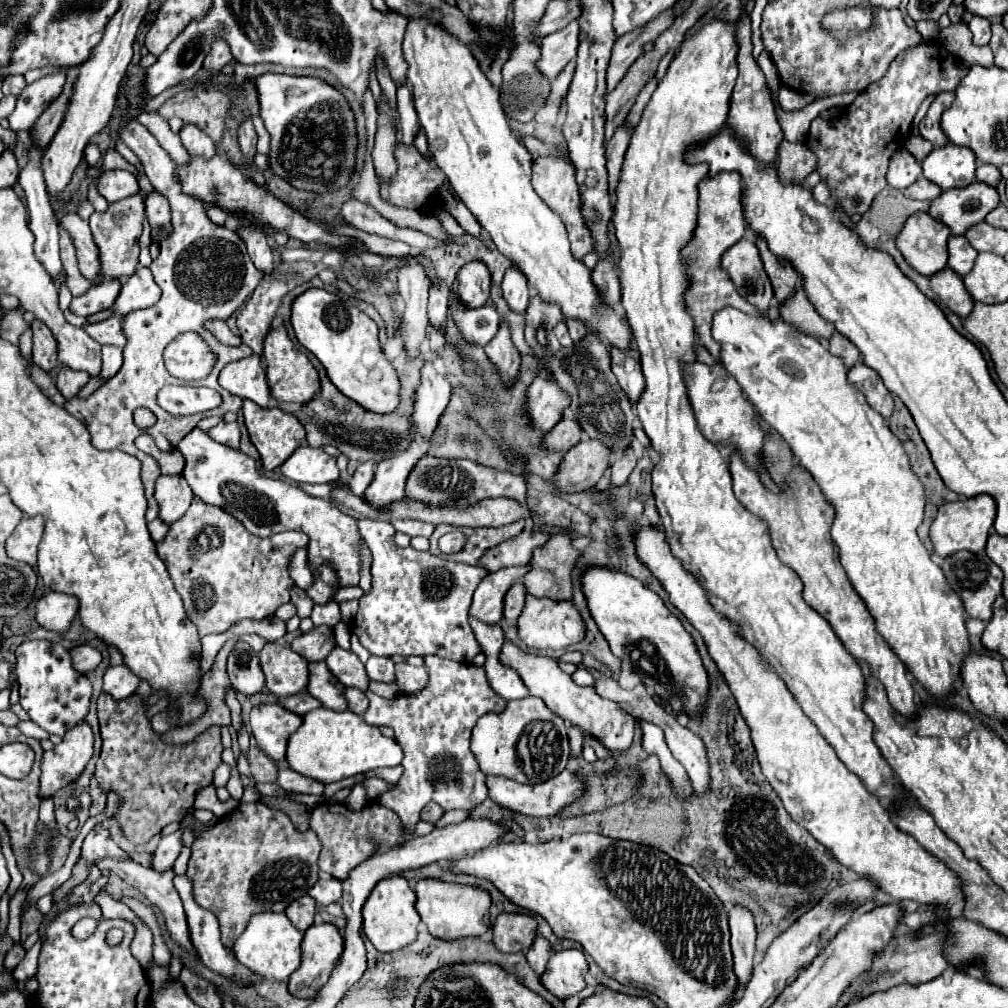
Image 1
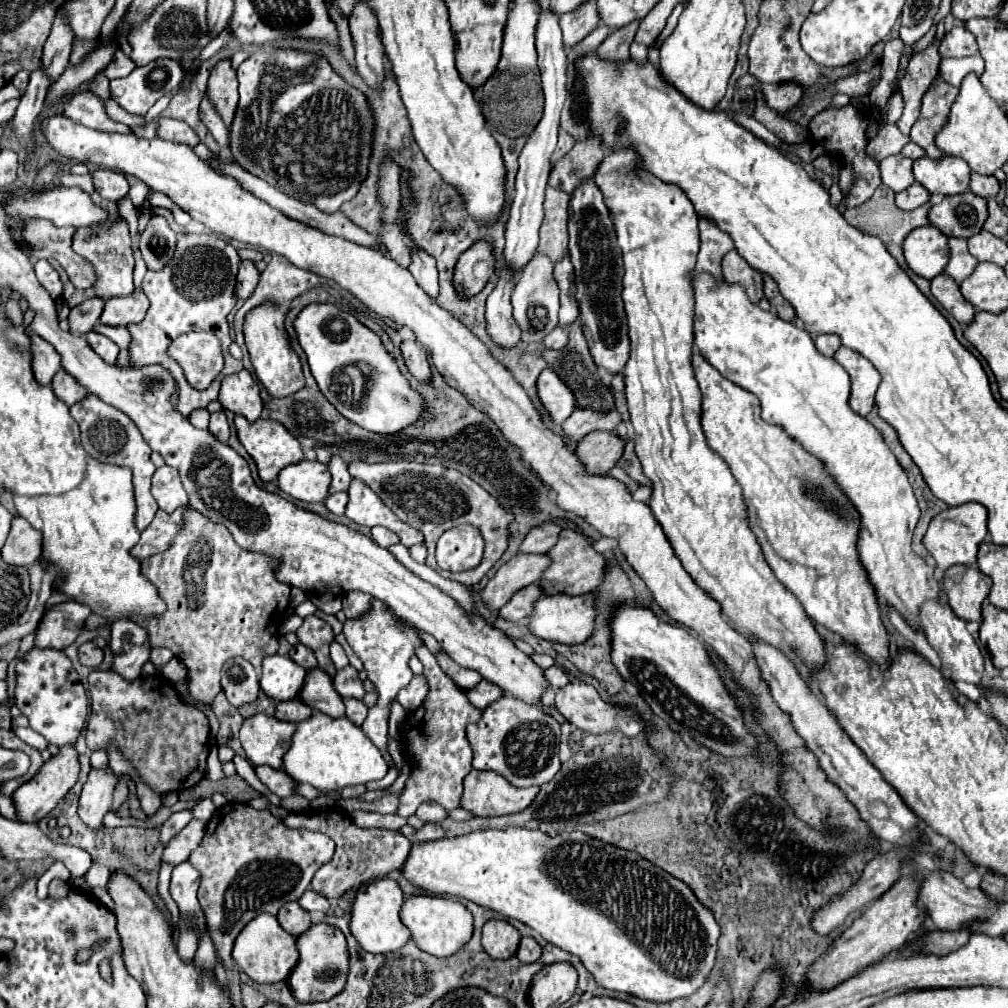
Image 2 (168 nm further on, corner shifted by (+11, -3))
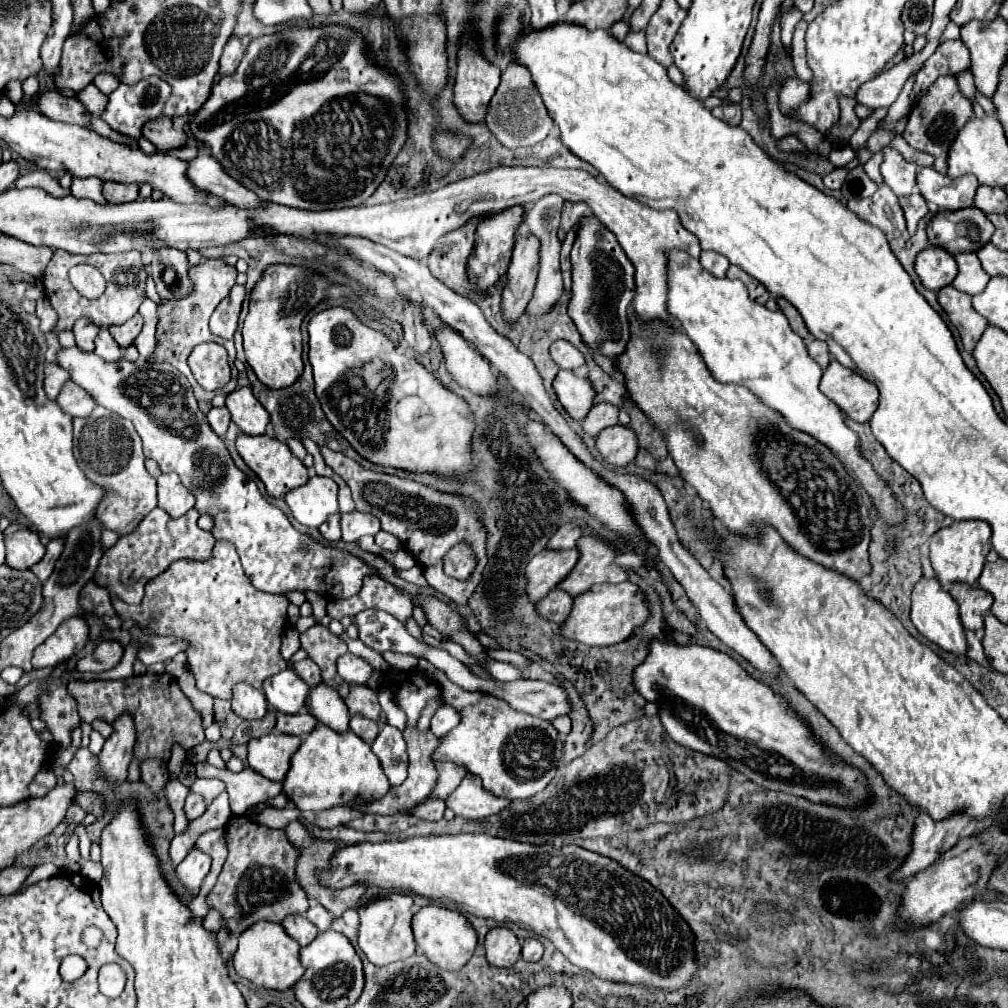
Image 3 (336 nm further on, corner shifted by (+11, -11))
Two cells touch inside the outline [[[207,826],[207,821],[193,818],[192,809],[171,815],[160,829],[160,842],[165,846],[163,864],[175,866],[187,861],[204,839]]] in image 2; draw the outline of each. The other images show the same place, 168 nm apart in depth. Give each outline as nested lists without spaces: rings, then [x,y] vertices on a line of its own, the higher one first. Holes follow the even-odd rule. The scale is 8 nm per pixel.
[[[184,809],[184,811],[178,811],[171,815],[161,826],[160,842],[162,842],[164,846],[168,844],[168,841],[171,841],[172,837],[182,831],[191,820],[193,820],[192,809]]]
[[[193,818],[171,841],[165,845],[163,852],[163,864],[178,865],[190,857],[205,836],[208,822]]]

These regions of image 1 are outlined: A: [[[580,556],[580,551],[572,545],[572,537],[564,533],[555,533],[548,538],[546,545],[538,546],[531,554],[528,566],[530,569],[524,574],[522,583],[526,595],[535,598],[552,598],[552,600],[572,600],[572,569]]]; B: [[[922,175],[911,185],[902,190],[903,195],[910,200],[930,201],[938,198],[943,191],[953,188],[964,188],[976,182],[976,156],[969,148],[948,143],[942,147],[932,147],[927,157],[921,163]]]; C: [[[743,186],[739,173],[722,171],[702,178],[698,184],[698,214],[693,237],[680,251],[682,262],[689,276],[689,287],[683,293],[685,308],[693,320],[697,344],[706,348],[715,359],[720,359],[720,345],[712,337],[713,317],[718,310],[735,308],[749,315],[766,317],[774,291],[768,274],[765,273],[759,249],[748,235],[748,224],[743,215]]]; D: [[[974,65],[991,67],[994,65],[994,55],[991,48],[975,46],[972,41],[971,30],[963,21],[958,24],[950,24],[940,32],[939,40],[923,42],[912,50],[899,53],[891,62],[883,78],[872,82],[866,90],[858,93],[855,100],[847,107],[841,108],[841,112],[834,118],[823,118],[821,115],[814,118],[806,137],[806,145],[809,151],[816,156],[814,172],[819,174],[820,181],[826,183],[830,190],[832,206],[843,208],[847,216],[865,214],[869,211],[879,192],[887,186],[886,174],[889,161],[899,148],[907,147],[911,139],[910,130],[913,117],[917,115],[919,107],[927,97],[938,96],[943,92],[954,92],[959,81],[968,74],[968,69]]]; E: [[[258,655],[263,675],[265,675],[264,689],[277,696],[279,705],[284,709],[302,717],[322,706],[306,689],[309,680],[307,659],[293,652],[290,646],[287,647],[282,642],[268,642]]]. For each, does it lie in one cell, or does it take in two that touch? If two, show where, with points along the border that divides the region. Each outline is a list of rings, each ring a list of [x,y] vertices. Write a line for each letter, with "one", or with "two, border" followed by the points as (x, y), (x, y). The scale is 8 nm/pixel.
A: one
B: two, border (922, 174), (932, 181), (943, 190)
C: two, border (747, 235), (741, 237), (721, 255), (719, 265), (730, 278), (734, 288), (765, 313)
D: two, border (939, 40), (946, 49), (970, 66)
E: two, border (305, 689), (303, 688), (292, 695), (280, 696), (278, 698)

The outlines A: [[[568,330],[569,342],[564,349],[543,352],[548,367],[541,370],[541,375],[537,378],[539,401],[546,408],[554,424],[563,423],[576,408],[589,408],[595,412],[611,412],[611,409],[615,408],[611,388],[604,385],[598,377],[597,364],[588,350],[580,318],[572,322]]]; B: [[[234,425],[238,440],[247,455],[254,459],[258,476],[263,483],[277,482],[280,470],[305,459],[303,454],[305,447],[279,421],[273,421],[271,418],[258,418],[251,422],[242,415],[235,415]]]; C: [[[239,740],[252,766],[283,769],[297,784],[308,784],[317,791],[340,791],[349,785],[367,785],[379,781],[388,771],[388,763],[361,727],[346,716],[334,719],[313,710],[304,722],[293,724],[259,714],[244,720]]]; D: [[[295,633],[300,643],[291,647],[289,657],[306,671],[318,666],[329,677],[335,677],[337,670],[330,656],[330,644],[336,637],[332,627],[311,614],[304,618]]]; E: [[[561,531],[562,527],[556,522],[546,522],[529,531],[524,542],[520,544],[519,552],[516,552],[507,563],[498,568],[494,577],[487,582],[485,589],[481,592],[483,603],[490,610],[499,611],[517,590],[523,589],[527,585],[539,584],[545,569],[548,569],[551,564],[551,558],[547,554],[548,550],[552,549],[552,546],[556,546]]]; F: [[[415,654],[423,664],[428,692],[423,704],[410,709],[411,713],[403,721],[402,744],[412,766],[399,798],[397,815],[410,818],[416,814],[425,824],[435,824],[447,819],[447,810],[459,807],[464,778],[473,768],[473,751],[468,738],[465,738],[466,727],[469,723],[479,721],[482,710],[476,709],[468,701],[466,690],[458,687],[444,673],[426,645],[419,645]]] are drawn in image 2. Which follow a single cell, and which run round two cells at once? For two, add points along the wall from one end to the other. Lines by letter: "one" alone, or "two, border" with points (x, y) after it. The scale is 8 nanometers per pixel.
A: two, border (548, 367), (572, 391), (577, 407)
B: one
C: two, border (297, 724), (291, 742), (282, 757), (282, 768)
D: two, border (300, 643), (312, 651), (317, 665)
E: two, border (519, 552), (533, 552), (546, 554)
F: two, border (446, 810), (436, 801), (424, 801), (417, 807), (415, 813)

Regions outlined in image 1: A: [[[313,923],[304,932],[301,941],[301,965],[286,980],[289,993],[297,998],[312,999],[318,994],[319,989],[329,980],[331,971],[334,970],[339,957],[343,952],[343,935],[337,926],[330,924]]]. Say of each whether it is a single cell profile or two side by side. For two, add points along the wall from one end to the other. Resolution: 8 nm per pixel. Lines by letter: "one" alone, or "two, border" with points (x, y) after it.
A: one

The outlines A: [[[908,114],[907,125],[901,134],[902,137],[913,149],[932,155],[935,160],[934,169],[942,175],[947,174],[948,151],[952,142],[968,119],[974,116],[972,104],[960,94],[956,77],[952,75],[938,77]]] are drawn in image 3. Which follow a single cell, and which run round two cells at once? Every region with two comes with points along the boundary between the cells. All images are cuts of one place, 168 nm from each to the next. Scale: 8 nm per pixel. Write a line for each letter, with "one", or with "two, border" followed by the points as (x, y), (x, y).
A: one

